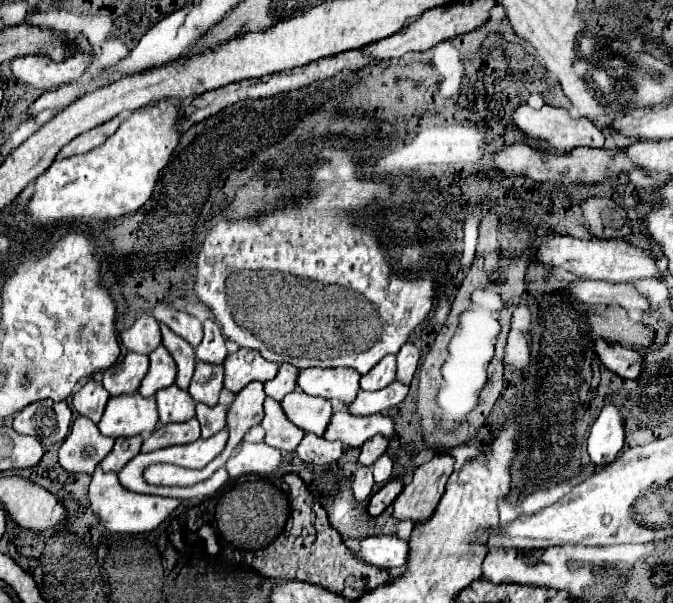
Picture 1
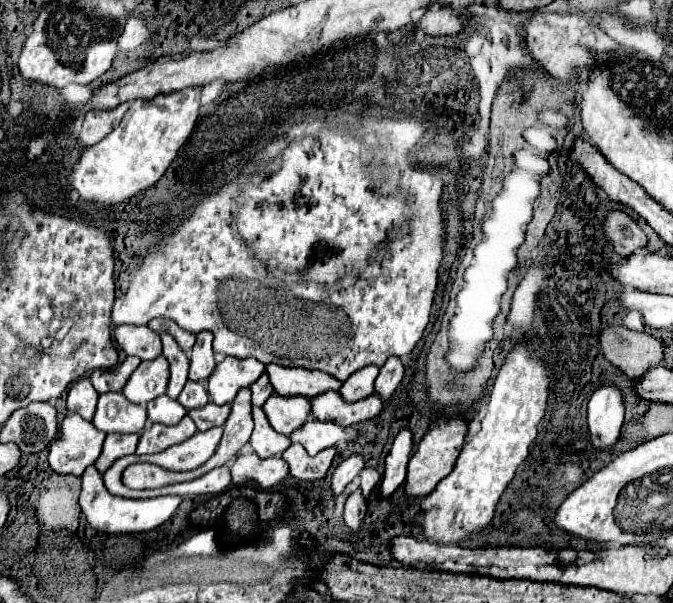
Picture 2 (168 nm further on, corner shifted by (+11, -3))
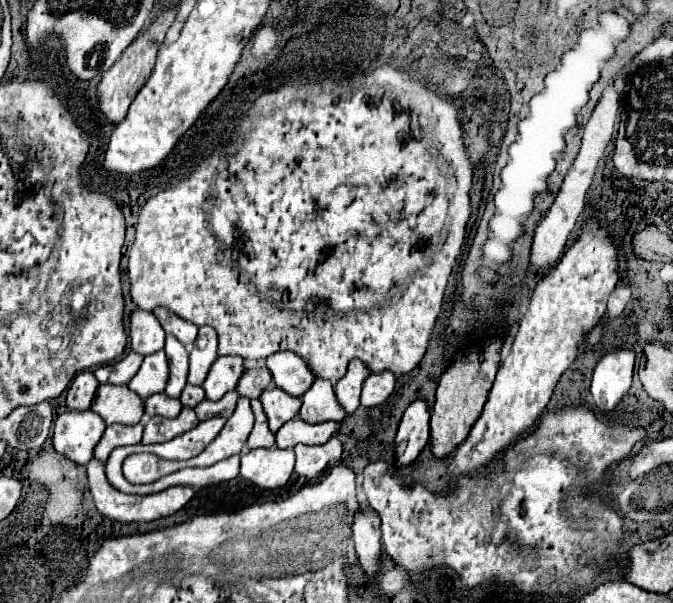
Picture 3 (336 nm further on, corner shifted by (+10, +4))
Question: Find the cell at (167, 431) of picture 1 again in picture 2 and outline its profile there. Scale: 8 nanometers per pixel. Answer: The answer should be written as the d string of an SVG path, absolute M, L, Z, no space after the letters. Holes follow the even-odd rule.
M183 416L179 424L175 426L165 426L165 424L153 424L149 430L141 434L137 454L155 454L163 452L165 448L185 442L197 432L193 420L189 416Z

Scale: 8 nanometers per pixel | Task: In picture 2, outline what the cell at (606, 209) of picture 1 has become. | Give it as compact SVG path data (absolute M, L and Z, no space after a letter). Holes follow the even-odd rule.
M613 210L605 220L605 236L615 246L615 252L627 258L639 248L647 246L645 232L637 226L637 222L621 210Z

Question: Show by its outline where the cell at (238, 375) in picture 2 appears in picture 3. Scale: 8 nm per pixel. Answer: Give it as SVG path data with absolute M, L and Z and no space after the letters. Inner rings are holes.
M230 355L230 357L218 357L216 363L212 365L206 381L204 381L204 391L206 397L212 401L218 401L224 397L224 393L236 389L240 375L244 373L244 359Z

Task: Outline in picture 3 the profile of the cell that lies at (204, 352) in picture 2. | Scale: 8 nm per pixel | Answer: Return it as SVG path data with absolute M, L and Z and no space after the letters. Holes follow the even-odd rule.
M202 327L198 331L198 337L194 341L194 349L190 353L190 373L188 373L188 383L192 385L202 385L210 365L214 363L216 355L216 331L212 327Z

